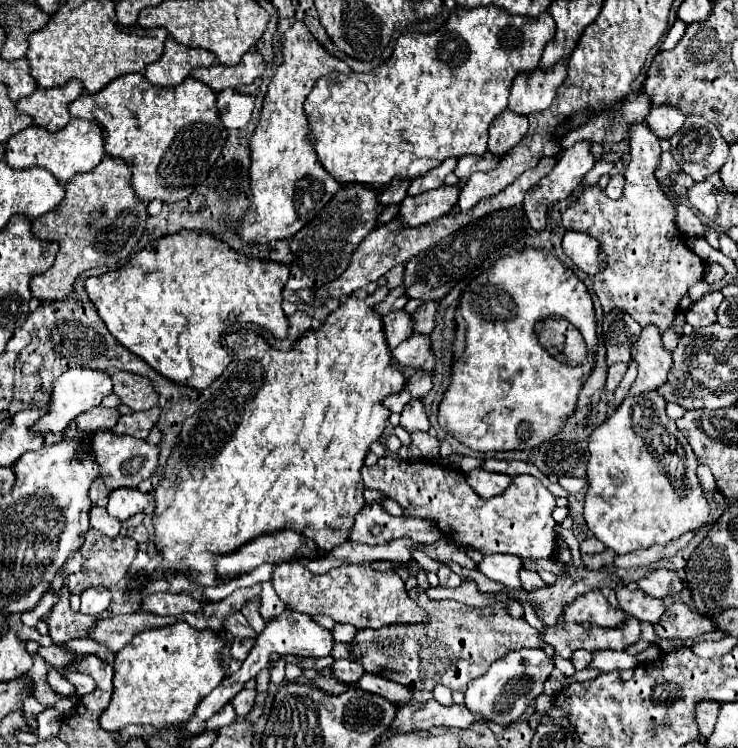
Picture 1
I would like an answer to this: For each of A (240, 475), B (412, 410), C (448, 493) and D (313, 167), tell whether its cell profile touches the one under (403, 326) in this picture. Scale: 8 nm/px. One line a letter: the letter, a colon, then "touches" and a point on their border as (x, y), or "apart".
A: touches (384, 333)
B: apart
C: apart
D: apart

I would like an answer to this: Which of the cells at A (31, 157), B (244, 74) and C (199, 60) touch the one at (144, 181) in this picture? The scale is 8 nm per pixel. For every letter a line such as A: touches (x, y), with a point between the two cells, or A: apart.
A: touches (101, 130)
B: touches (204, 84)
C: touches (162, 86)

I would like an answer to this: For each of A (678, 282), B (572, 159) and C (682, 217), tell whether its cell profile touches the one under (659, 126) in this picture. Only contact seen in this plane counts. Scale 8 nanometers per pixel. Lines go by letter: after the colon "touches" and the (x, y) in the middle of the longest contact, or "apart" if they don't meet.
A: touches (652, 130)
B: apart
C: apart

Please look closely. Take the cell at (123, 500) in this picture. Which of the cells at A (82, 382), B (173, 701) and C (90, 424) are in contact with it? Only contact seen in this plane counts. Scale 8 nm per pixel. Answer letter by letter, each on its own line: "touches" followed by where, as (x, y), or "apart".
A: apart
B: apart
C: apart

